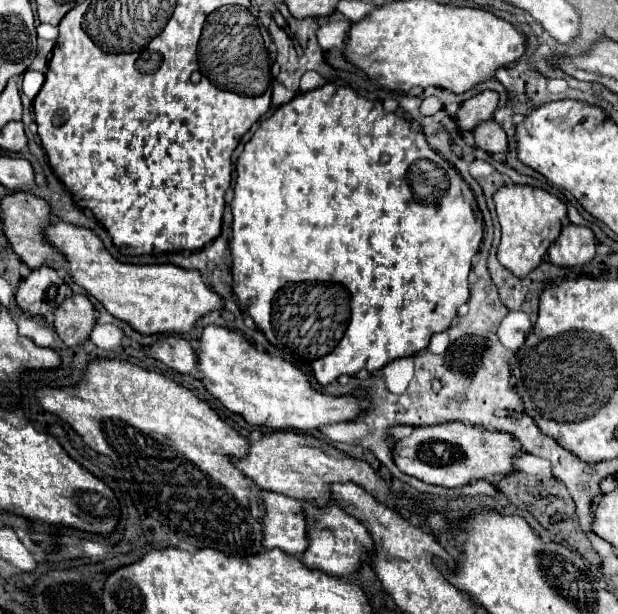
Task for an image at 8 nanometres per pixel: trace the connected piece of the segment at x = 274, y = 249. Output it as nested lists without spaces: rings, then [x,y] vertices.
[[[326,81],[322,87],[308,93],[298,93],[288,103],[280,105],[268,119],[260,121],[256,133],[244,145],[236,161],[236,173],[234,199],[230,203],[234,215],[230,239],[232,291],[236,293],[240,307],[256,321],[256,327],[264,331],[268,341],[296,361],[308,363],[320,385],[328,385],[340,375],[356,375],[362,369],[374,373],[394,359],[426,349],[430,337],[438,331],[446,331],[456,317],[458,307],[468,301],[468,273],[484,235],[482,215],[474,193],[462,175],[428,145],[424,133],[414,131],[408,119],[396,113],[386,113],[382,101],[370,101],[348,85],[338,87],[332,81]]]

